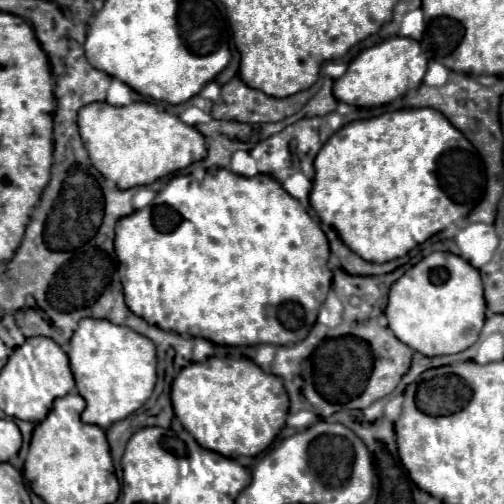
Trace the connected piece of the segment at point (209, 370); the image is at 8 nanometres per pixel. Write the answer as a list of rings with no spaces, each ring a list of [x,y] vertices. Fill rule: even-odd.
[[[212,356],[206,362],[188,364],[172,382],[170,398],[176,418],[196,442],[228,458],[267,451],[288,414],[288,394],[284,394],[282,378],[262,372],[250,358]]]

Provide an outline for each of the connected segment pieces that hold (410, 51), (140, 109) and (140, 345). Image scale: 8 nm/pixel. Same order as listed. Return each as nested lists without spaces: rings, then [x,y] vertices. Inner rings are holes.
[[[394,36],[361,51],[348,66],[346,74],[334,82],[334,96],[340,102],[370,108],[384,106],[408,90],[416,90],[428,68],[428,56],[421,43],[412,38]]]
[[[92,102],[92,106],[80,110],[78,128],[90,162],[104,178],[120,186],[120,190],[152,184],[170,172],[206,158],[206,142],[198,128],[182,122],[174,114],[158,110],[150,102],[132,102],[128,106]]]
[[[82,318],[72,334],[68,358],[76,380],[76,390],[86,400],[82,422],[96,424],[102,430],[108,430],[110,424],[128,418],[144,406],[154,390],[156,346],[150,338],[128,326],[118,326],[98,318]]]

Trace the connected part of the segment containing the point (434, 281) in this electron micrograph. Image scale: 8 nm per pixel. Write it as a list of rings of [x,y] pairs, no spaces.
[[[432,252],[392,284],[384,314],[400,342],[424,356],[444,356],[458,354],[478,340],[484,310],[484,286],[478,270],[456,254]]]

